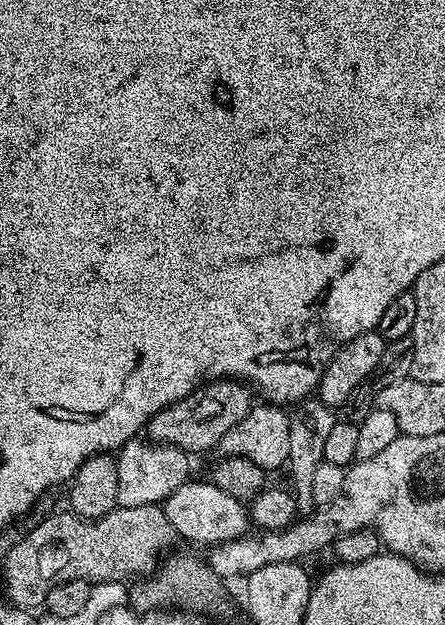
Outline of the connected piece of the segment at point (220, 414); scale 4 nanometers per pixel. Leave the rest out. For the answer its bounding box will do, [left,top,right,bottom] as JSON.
[145,380,253,454]

